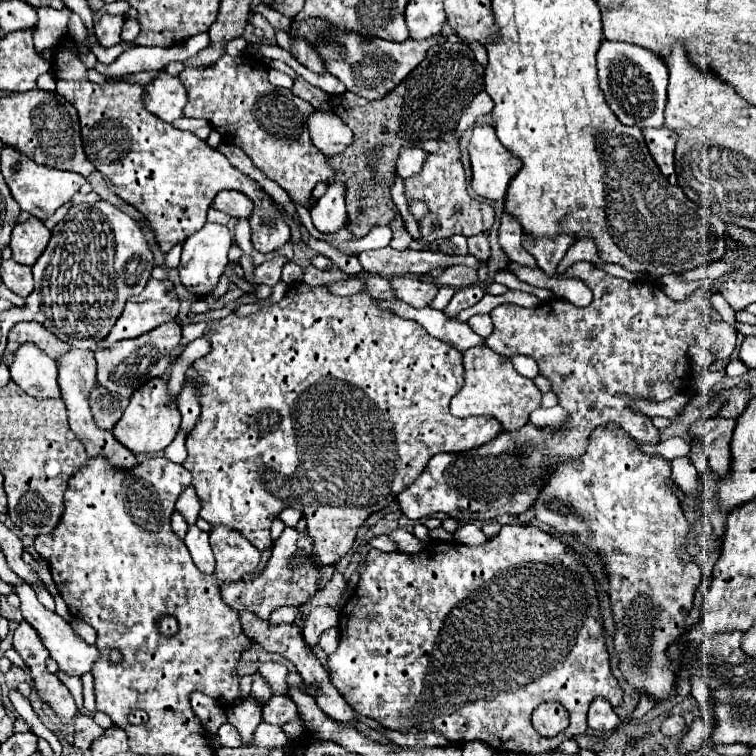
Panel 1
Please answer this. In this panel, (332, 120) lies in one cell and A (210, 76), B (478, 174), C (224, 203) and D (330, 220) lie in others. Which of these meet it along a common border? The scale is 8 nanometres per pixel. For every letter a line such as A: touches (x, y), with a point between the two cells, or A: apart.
A: touches (311, 138)
B: apart
C: apart
D: apart

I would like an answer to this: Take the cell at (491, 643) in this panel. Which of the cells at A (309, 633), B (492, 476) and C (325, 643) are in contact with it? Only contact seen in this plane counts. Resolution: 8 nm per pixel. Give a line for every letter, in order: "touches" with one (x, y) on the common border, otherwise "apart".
A: touches (338, 618)
B: touches (470, 544)
C: touches (339, 641)

